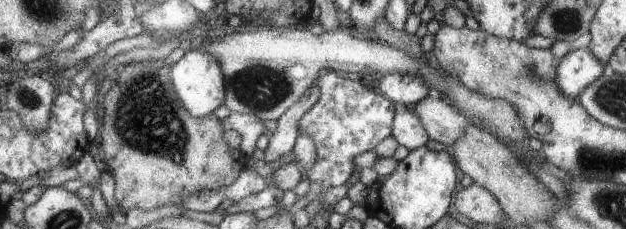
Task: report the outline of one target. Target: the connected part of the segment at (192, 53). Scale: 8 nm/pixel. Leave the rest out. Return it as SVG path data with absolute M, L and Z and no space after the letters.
M188 48L177 63L172 64L171 78L174 89L180 97L182 104L193 117L208 116L219 106L224 105L227 99L227 78L224 76L223 66L216 57L201 49Z

